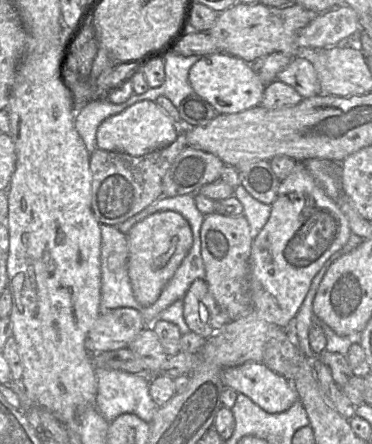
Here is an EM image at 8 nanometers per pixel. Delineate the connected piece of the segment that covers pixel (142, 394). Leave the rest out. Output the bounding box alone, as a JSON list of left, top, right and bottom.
[96,369,158,423]

